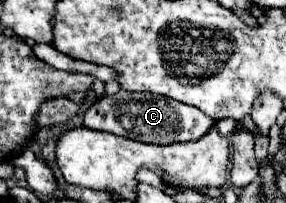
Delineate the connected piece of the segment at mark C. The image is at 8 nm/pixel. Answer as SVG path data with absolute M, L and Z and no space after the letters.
M121 90L115 96L99 98L91 108L87 108L83 116L85 116L83 120L85 128L103 130L117 136L127 136L137 142L161 144L161 146L199 140L215 124L207 114L201 114L201 110L187 106L183 102L177 102L173 98L165 98L149 92L125 92L125 90Z

